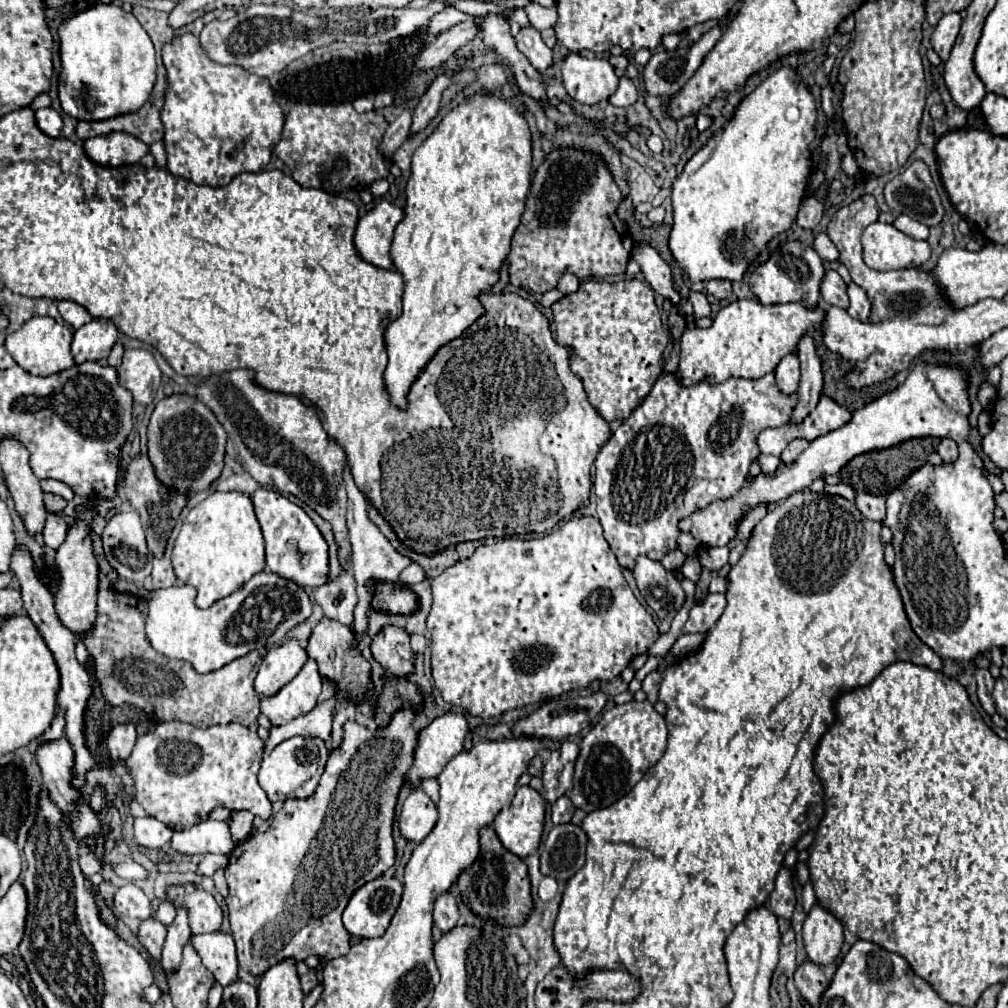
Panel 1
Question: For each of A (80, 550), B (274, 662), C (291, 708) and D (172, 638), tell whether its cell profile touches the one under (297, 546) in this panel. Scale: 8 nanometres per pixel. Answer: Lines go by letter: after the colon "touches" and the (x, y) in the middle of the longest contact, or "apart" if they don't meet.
A: apart
B: apart
C: apart
D: touches (284, 577)

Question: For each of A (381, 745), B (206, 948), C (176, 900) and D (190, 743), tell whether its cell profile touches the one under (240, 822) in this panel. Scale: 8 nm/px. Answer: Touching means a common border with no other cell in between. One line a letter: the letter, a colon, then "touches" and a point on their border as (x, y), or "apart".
A: touches (245, 840)
B: apart
C: apart
D: touches (243, 809)

